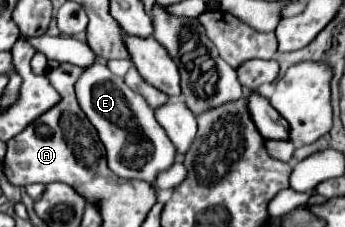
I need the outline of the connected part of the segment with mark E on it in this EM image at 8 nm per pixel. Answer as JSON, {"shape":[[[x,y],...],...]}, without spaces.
{"shape":[[[97,62],[83,68],[75,92],[81,110],[99,132],[99,138],[107,150],[109,168],[121,178],[139,178],[155,184],[157,172],[173,164],[175,146],[157,124],[153,108],[145,102],[145,98],[133,92],[125,80],[115,76],[107,66]]]}

